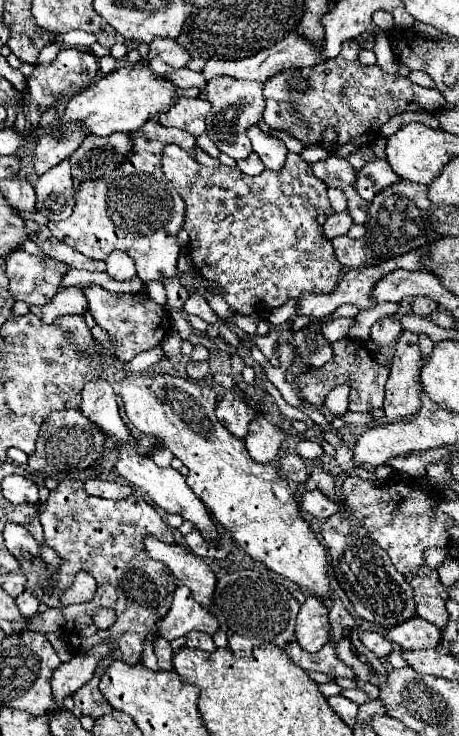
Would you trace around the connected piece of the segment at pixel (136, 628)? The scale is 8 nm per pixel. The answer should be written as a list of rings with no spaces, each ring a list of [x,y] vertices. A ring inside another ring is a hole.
[[[75,479],[59,481],[59,485],[53,491],[49,491],[47,501],[41,503],[41,525],[45,531],[45,543],[53,547],[61,557],[57,579],[59,585],[51,595],[41,593],[37,585],[27,585],[27,591],[37,595],[39,601],[49,607],[61,607],[59,599],[63,591],[73,583],[73,577],[79,571],[87,571],[97,579],[95,597],[89,603],[69,605],[65,621],[69,637],[75,639],[67,643],[75,653],[83,653],[99,641],[117,641],[117,649],[111,653],[111,657],[97,665],[93,679],[87,685],[83,685],[77,693],[73,693],[75,707],[79,707],[81,713],[91,717],[103,717],[105,713],[113,711],[113,707],[99,691],[99,679],[103,677],[105,669],[113,659],[123,659],[131,665],[141,661],[145,635],[159,619],[165,617],[165,611],[169,611],[173,601],[173,589],[177,587],[177,579],[173,577],[173,573],[169,573],[169,569],[163,563],[153,561],[145,553],[143,535],[155,535],[165,543],[173,543],[173,535],[169,533],[161,515],[137,495],[129,495],[121,501],[99,499],[87,495],[83,481]],[[99,607],[111,607],[117,615],[115,623],[107,631],[97,629],[97,625],[93,623],[93,615]]]

